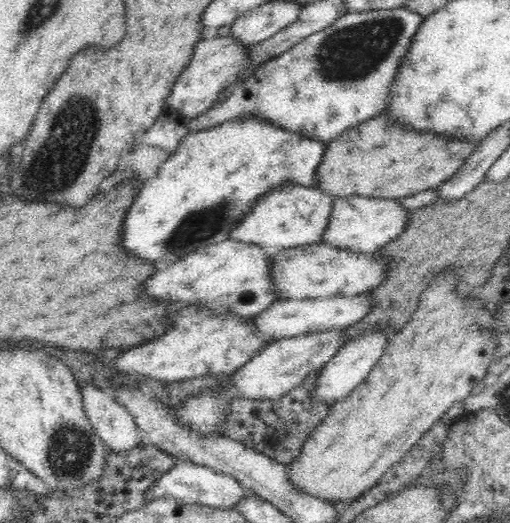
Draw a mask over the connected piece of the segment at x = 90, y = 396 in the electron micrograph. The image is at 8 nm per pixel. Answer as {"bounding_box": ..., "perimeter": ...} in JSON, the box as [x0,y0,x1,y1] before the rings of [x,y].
{"bounding_box":[80,384,143,451],"perimeter":[[[86,384],[80,390],[86,416],[110,451],[131,451],[143,443],[134,417],[114,399],[110,389]]]}

